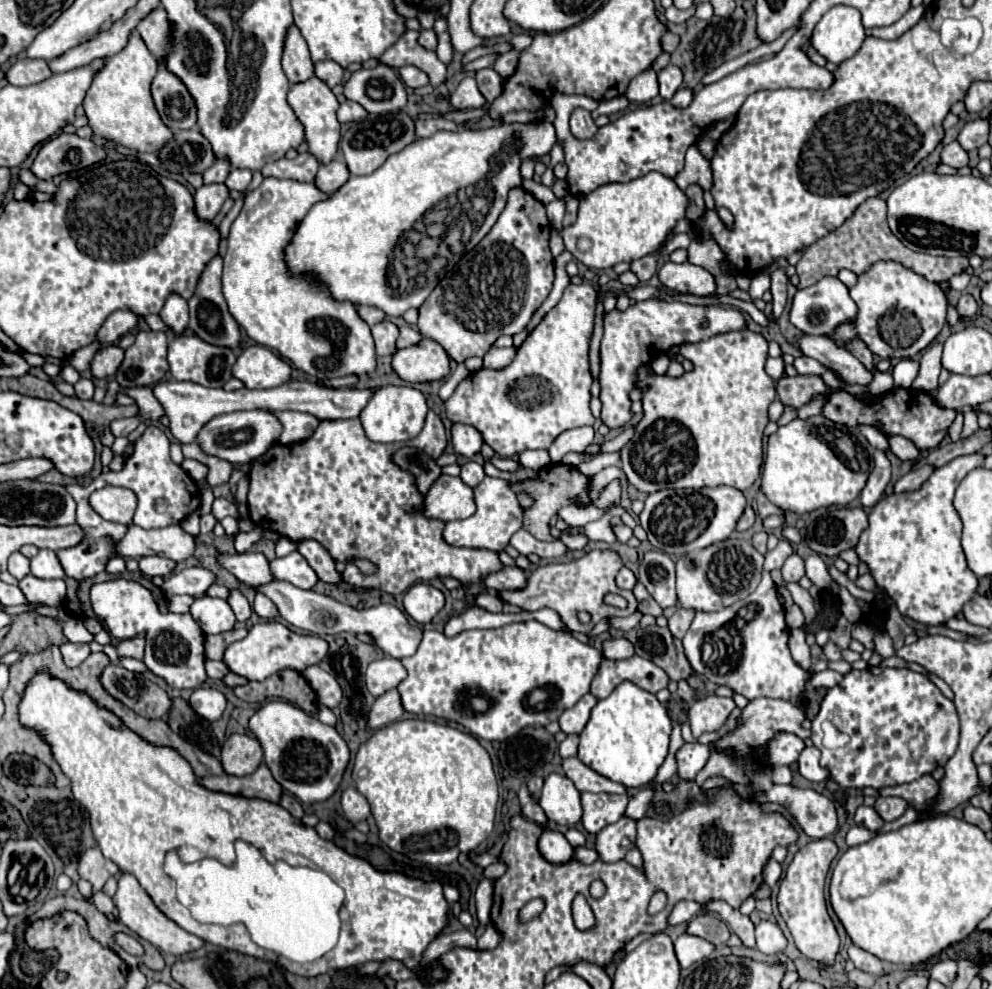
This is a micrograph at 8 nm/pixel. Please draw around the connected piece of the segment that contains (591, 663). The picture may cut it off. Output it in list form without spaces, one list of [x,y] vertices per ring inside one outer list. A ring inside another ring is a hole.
[[[526,621],[526,623],[512,623],[512,625],[504,625],[504,627],[498,627],[498,629],[474,629],[474,631],[464,631],[460,633],[458,637],[454,639],[448,639],[444,633],[438,633],[438,631],[424,631],[424,639],[418,647],[418,651],[412,655],[412,657],[406,657],[402,659],[402,665],[406,667],[408,671],[408,677],[398,685],[398,691],[402,695],[402,705],[408,713],[412,715],[432,715],[432,717],[438,717],[438,719],[448,719],[448,721],[454,721],[462,727],[466,727],[472,735],[480,737],[480,739],[486,739],[486,741],[506,741],[508,737],[516,735],[520,729],[524,727],[544,727],[552,721],[556,721],[564,709],[570,709],[582,695],[586,695],[590,691],[590,683],[594,679],[594,675],[598,673],[598,667],[600,667],[600,661],[602,661],[602,651],[594,649],[592,645],[584,645],[580,643],[578,639],[574,639],[572,635],[568,633],[562,633],[562,631],[552,631],[548,629],[546,625],[538,623],[538,621]]]

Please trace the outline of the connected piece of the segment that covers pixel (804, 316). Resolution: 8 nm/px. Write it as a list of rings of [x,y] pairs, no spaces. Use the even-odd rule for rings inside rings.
[[[824,277],[812,287],[796,291],[790,311],[790,321],[806,335],[832,335],[838,325],[854,321],[856,315],[858,315],[858,305],[850,297],[848,287],[838,277]]]

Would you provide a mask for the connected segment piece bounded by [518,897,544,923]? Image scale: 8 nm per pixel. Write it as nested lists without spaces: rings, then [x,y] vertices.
[[[532,899],[532,901],[528,901],[522,909],[520,909],[520,915],[518,915],[518,921],[520,923],[526,923],[526,921],[530,921],[530,919],[534,919],[540,911],[544,909],[544,899]]]

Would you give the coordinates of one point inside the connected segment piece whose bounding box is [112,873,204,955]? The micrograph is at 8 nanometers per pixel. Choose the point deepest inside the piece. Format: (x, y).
(137, 912)

